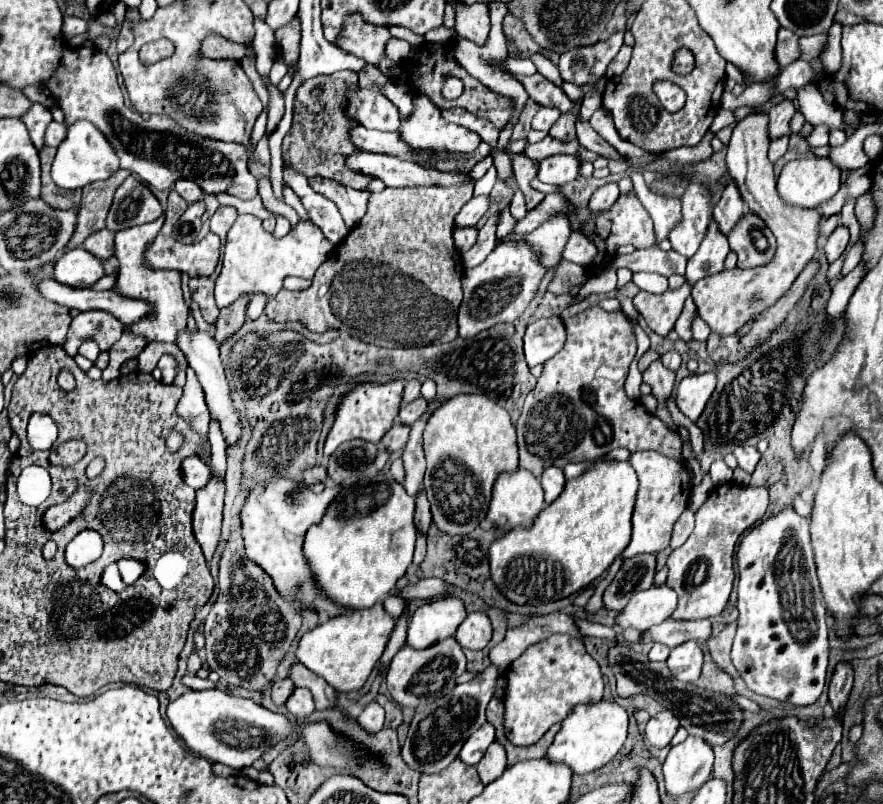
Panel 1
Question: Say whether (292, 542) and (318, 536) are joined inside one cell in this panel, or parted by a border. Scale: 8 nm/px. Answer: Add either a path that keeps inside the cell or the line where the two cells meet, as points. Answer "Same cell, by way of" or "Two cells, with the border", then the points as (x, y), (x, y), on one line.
Two cells, with the border (334, 500), (326, 510), (322, 521), (319, 521), (319, 524), (308, 530), (304, 540), (303, 551), (309, 560), (310, 568), (315, 578)

